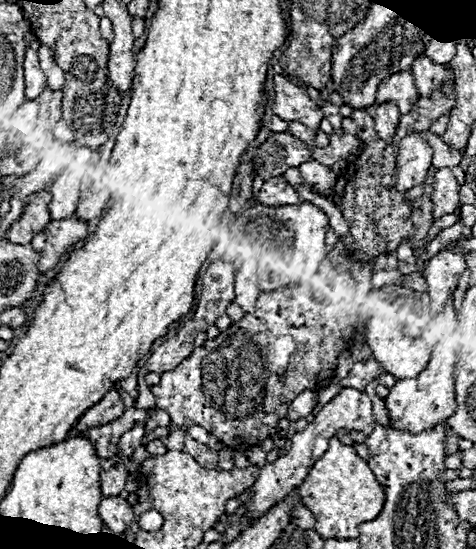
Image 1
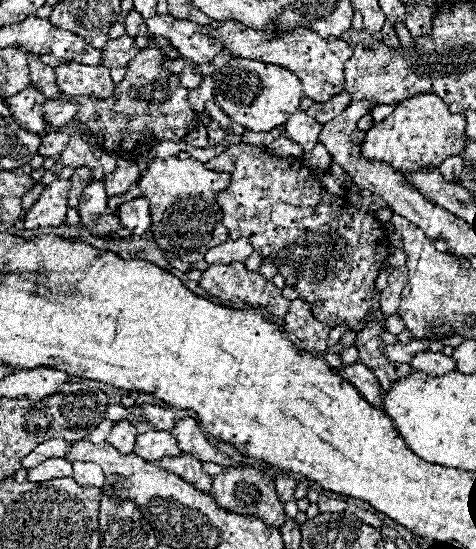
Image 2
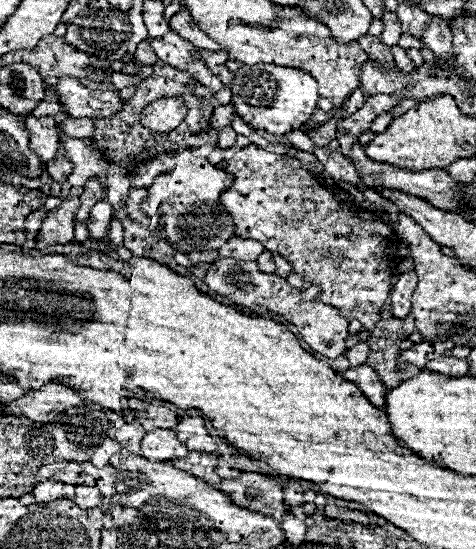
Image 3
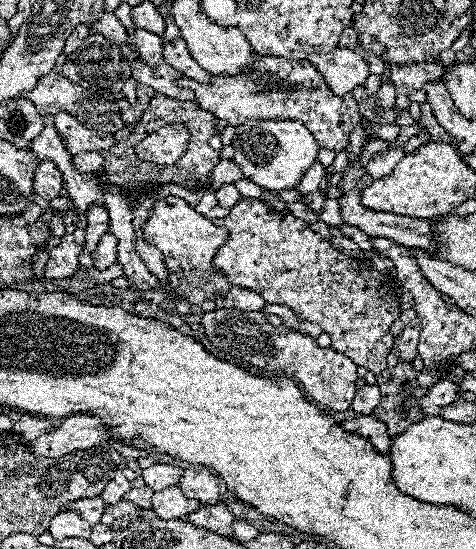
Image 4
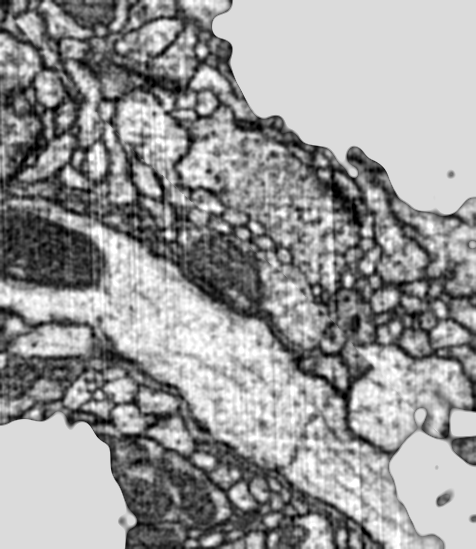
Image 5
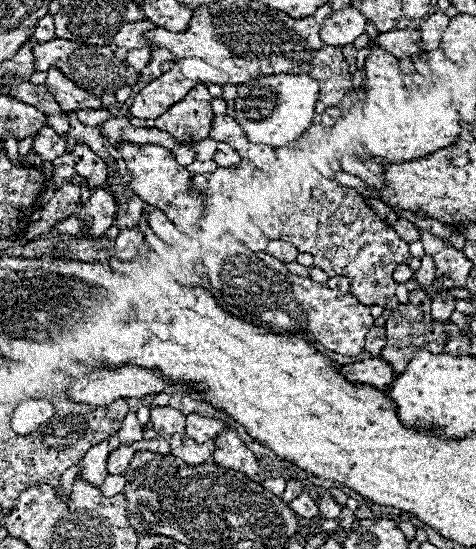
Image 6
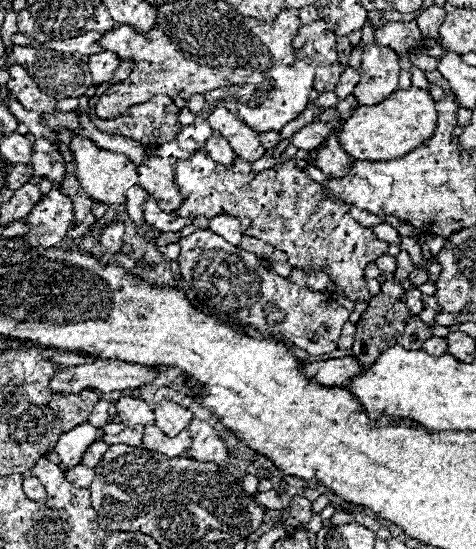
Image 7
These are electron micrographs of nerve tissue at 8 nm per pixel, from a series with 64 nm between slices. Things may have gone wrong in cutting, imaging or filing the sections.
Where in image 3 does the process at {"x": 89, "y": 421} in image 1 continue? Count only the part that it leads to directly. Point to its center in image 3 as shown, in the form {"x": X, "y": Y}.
{"x": 368, "y": 382}

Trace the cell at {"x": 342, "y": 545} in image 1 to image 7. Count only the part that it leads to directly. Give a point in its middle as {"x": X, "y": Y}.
{"x": 470, "y": 83}

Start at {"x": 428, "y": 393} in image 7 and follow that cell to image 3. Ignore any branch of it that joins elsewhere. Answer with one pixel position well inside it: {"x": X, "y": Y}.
{"x": 473, "y": 426}

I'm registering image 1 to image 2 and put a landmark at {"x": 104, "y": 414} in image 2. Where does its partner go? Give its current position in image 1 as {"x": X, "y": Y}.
{"x": 83, "y": 138}

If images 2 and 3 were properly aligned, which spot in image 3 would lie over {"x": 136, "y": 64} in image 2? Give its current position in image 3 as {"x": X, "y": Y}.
{"x": 146, "y": 88}

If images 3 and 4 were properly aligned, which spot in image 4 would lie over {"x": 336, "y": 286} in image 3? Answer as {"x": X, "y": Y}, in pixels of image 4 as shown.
{"x": 340, "y": 338}

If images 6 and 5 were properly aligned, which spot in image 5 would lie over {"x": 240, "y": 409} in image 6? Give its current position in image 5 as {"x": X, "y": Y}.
{"x": 188, "y": 386}

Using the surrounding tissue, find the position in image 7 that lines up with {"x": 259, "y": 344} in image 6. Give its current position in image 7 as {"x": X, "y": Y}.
{"x": 233, "y": 339}

